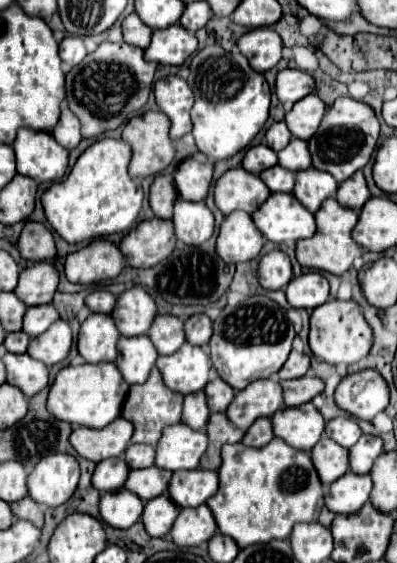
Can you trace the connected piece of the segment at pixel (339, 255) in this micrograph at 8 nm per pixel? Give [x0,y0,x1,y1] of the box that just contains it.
[297,198,363,276]

